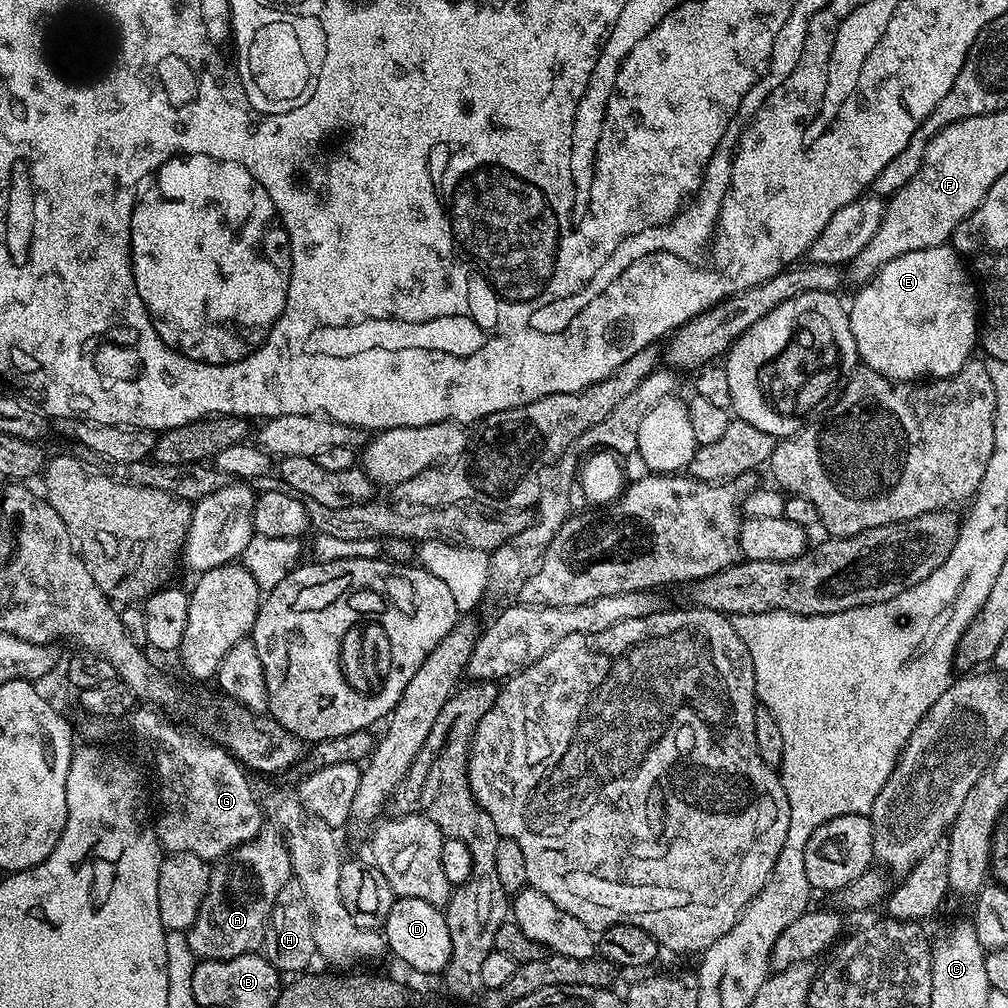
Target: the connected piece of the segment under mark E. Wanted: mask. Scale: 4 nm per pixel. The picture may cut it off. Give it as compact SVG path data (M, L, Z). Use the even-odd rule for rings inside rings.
M948 244L914 250L886 262L886 266L882 266L871 281L861 287L864 289L853 298L852 304L850 300L848 308L856 355L863 367L901 382L958 374L973 355L972 347L975 349L978 344L978 292L974 284L972 289L971 283L965 261Z

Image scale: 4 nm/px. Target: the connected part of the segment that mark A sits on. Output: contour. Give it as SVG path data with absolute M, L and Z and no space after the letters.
M261 834L255 841L245 847L237 848L227 857L226 863L216 862L211 865L208 874L208 893L198 910L196 923L188 929L188 945L200 960L229 960L247 952L260 952L264 942L264 926L268 923L268 915L274 906L274 898L278 898L278 890L292 876L292 867L288 862L288 850L279 835Z

